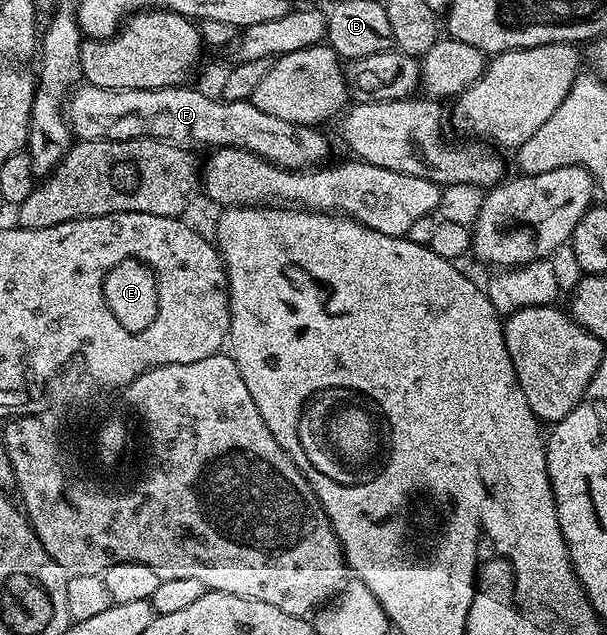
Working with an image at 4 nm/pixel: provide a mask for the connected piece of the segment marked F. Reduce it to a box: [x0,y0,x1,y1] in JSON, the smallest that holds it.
[65,83,331,169]

